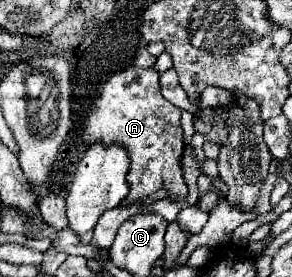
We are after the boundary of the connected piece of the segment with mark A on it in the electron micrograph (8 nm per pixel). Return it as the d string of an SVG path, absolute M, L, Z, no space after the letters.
M133 65L113 73L103 83L99 97L91 101L89 109L85 111L83 125L79 127L77 139L81 139L87 147L95 143L119 143L127 151L129 193L121 201L121 207L143 203L149 195L161 189L171 195L171 201L181 201L189 195L189 187L185 185L181 171L181 155L185 143L179 119L179 109L161 95L159 73L153 67L143 69Z

